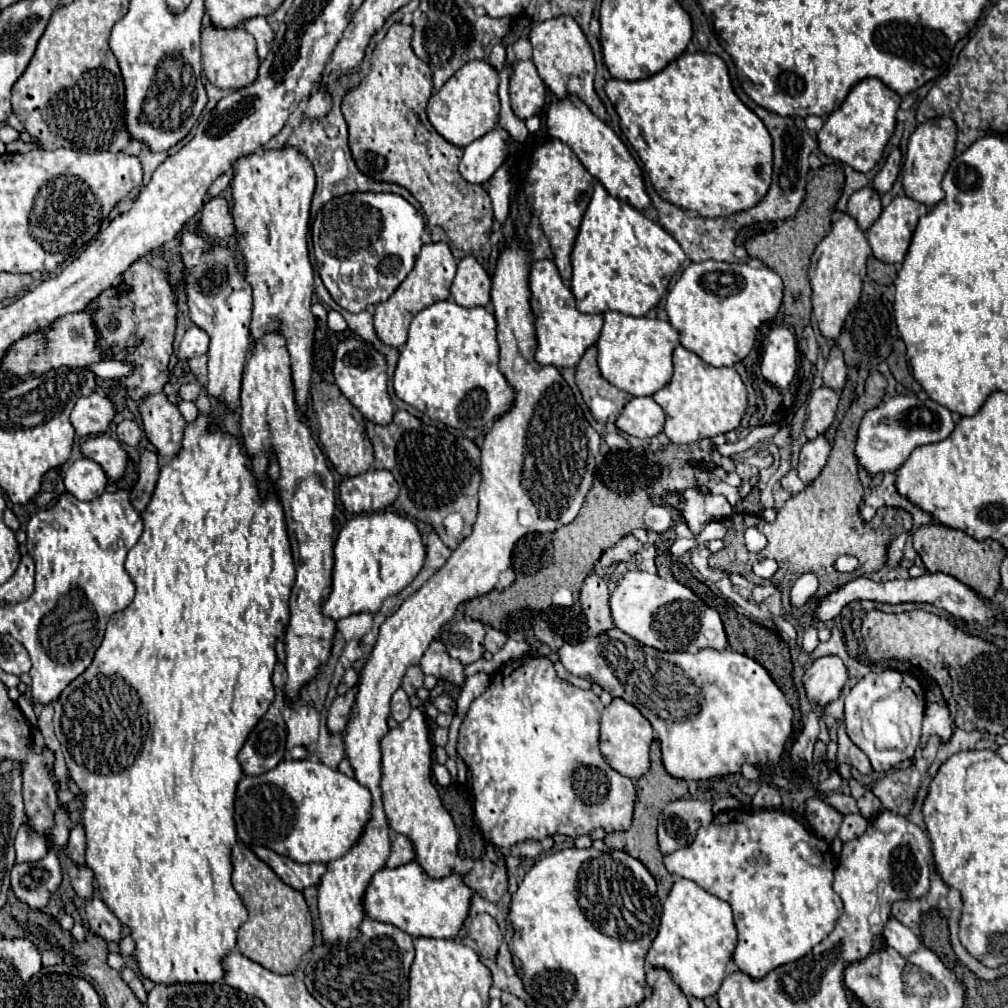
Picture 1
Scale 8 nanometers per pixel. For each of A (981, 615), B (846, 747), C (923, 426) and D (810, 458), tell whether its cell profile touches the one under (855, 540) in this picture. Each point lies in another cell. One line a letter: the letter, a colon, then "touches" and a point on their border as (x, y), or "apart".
A: touches (837, 588)
B: apart
C: touches (857, 430)
D: touches (822, 467)

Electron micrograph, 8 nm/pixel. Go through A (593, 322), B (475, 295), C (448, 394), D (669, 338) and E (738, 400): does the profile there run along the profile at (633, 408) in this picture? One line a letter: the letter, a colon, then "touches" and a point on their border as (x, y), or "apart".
A: apart
B: apart
C: apart
D: touches (640, 396)
E: touches (662, 410)

